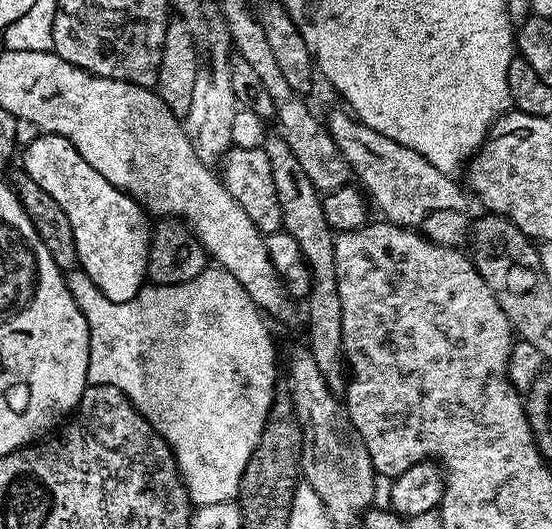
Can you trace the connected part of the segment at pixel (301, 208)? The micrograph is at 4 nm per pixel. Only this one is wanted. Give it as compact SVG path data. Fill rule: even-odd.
M278 133L271 134L265 143L269 156L269 168L273 168L273 184L277 184L277 200L281 200L283 230L297 240L307 267L311 270L311 292L305 299L307 305L307 330L311 335L305 339L321 376L336 392L345 386L345 359L341 340L341 296L337 292L337 268L335 267L335 234L329 220L325 220L320 190L309 180L305 168L301 168L293 148Z

